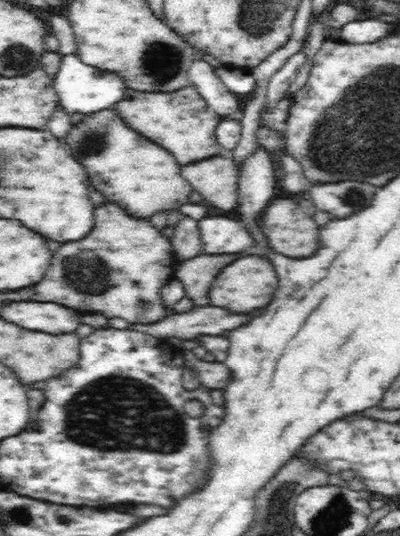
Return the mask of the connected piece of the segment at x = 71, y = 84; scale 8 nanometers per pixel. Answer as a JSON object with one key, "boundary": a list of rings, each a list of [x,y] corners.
{"boundary":[[[76,53],[62,56],[60,68],[52,75],[52,84],[55,88],[60,108],[67,115],[75,116],[79,119],[87,115],[95,115],[99,111],[105,111],[105,109],[111,109],[113,103],[117,103],[122,98],[126,89],[116,75],[83,63]]]}

